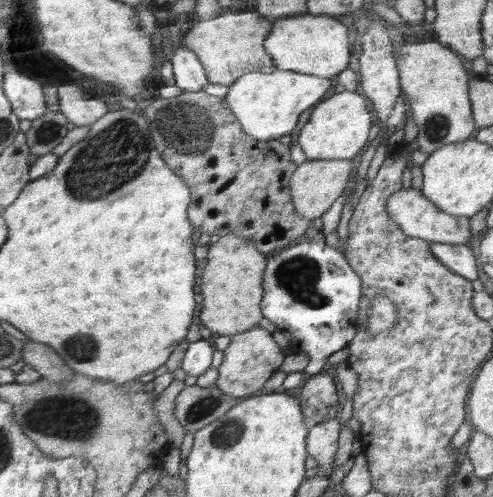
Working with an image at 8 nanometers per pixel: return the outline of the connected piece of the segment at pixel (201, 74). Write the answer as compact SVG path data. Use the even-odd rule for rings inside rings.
M181 46L173 59L176 85L185 91L201 92L210 84L208 69L194 50Z

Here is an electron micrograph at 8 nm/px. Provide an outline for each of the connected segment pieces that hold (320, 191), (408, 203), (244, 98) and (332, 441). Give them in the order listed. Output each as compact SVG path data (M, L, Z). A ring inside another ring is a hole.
M310 160L298 165L298 170L292 176L292 201L297 205L300 216L315 220L332 206L342 194L344 186L347 186L348 176L352 172L350 163L350 160Z
M413 187L401 188L388 200L388 212L392 219L405 231L406 236L428 240L433 243L467 244L471 240L468 216L454 216L439 209L421 191Z
M274 70L272 74L250 72L231 87L227 101L241 120L242 128L251 137L259 141L278 140L281 136L290 136L298 124L302 124L302 116L316 108L330 92L334 92L334 80L301 72Z
M336 418L313 426L313 430L309 434L310 456L313 456L317 460L318 466L322 466L328 473L336 468L336 454L339 450L338 434L341 432Z

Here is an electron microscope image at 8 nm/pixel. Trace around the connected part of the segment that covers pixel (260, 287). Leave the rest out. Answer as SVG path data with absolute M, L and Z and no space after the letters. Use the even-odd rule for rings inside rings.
M228 234L215 238L209 246L208 256L208 268L204 272L204 324L214 330L214 336L226 335L232 338L249 331L262 320L260 302L264 299L266 254L260 250L256 252L252 240L246 240L239 234Z

